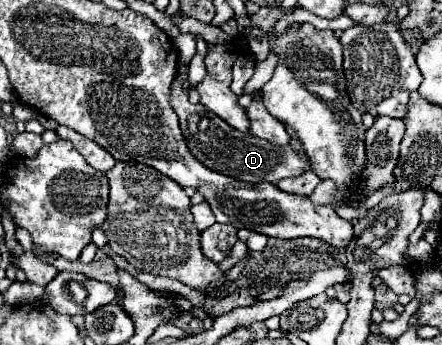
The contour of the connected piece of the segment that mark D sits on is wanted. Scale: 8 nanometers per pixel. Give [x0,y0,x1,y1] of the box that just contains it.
[170,64,312,184]

